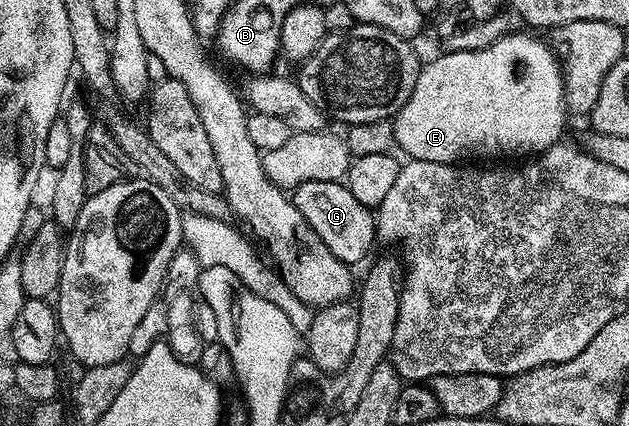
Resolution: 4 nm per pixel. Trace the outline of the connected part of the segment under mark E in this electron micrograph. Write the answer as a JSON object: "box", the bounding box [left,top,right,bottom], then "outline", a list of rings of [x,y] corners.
{"box":[394,32,566,163],"outline":[[[509,32],[498,39],[490,48],[482,48],[478,52],[454,52],[453,54],[441,53],[441,58],[436,58],[432,63],[421,69],[418,80],[414,84],[414,92],[410,100],[397,114],[394,115],[395,145],[408,153],[407,157],[412,160],[430,160],[433,162],[459,163],[467,154],[477,154],[480,158],[496,158],[499,154],[505,154],[512,158],[515,154],[528,154],[524,156],[539,156],[551,146],[561,141],[560,133],[564,130],[564,118],[566,119],[566,107],[564,104],[564,76],[561,63],[554,53],[553,47],[547,41],[535,38],[532,34],[515,34]]]}

